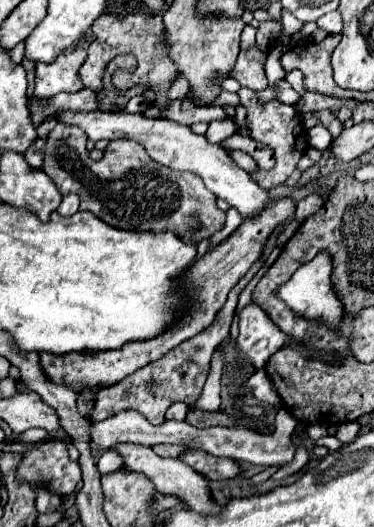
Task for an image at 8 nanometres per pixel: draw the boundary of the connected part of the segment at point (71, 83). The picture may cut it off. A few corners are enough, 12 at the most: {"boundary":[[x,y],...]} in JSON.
{"boundary":[[86,50],[36,64],[36,96],[84,88],[78,70]]}

